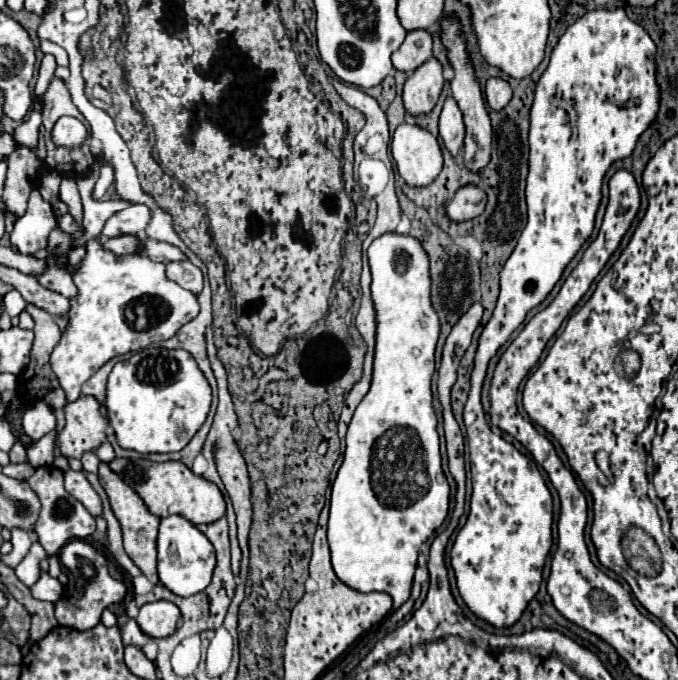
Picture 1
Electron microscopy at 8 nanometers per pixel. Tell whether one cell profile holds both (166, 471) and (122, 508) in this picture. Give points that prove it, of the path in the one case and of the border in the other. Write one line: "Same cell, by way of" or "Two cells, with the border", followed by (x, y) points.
Two cells, with the border (108, 463), (109, 468), (141, 497), (145, 506), (147, 506), (147, 510), (160, 519)

